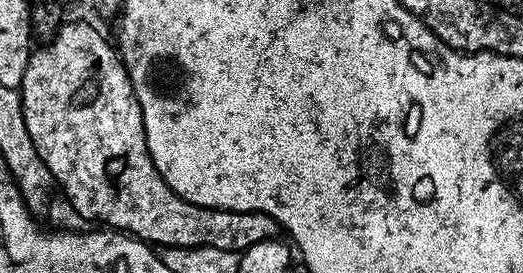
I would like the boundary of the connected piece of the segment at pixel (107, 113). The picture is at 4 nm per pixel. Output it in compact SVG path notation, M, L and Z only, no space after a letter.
M63 23L50 44L35 47L31 51L30 60L26 63L26 69L22 75L20 95L22 97L24 126L28 126L28 134L36 146L36 154L40 154L44 166L48 166L48 170L54 175L55 185L60 189L61 195L72 202L74 209L82 215L83 221L103 220L106 223L103 225L127 233L139 240L145 240L151 246L161 246L162 248L219 248L220 250L241 254L246 251L248 246L256 246L256 242L275 239L279 235L280 225L277 220L273 220L268 214L263 212L229 212L219 208L201 208L195 204L189 204L184 198L180 198L180 194L173 192L168 186L168 182L164 182L164 178L159 174L152 162L150 151L146 145L142 111L138 105L138 99L134 97L134 87L130 85L130 74L122 62L121 55L116 51L115 45L111 44L90 24Z

